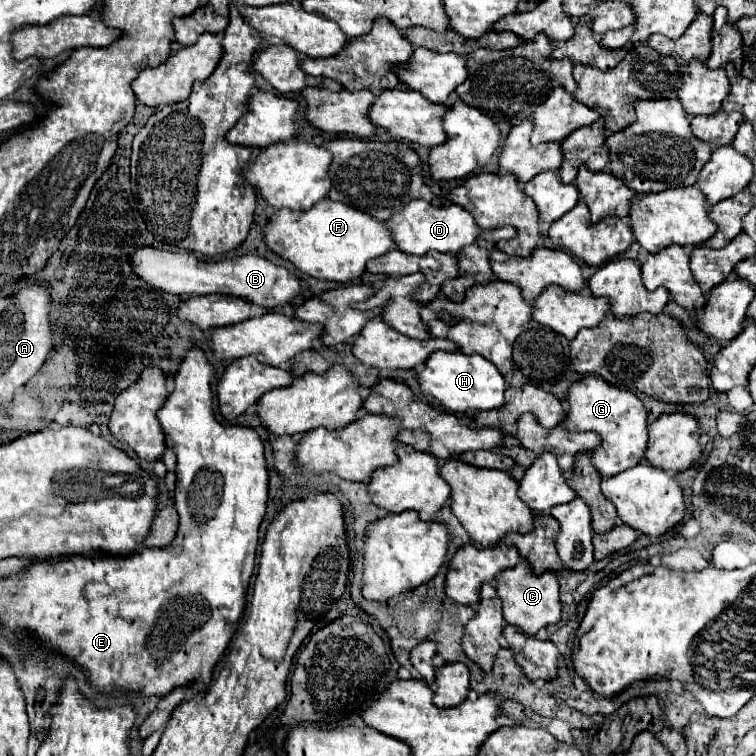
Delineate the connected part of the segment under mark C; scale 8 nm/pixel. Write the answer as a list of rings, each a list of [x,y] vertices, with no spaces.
[[[521,559],[515,567],[501,571],[495,577],[495,589],[503,603],[503,619],[523,631],[525,635],[535,635],[541,627],[553,625],[561,619],[561,601],[559,601],[559,583],[551,571],[533,575],[529,563]]]

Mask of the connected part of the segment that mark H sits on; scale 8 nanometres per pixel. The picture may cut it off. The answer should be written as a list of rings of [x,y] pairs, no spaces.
[[[433,351],[423,365],[415,367],[415,371],[423,397],[431,397],[431,401],[445,411],[475,413],[497,409],[503,405],[503,393],[507,389],[507,383],[499,375],[497,367],[481,355],[465,355],[461,351]]]

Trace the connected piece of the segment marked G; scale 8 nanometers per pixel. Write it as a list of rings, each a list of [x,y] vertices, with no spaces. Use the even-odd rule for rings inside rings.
[[[587,375],[575,381],[565,393],[565,419],[563,427],[569,431],[595,431],[601,437],[601,445],[593,449],[591,461],[601,477],[617,475],[629,467],[635,467],[647,447],[647,411],[643,403],[627,389],[611,387],[601,377]]]

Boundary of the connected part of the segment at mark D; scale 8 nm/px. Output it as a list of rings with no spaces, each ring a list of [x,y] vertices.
[[[423,199],[409,201],[399,213],[395,213],[391,219],[385,221],[387,229],[391,231],[391,237],[399,251],[407,255],[423,255],[427,251],[441,251],[441,253],[457,253],[467,243],[475,243],[475,237],[479,235],[479,227],[473,221],[471,213],[457,205],[445,205],[445,207],[433,207],[431,203],[425,203]]]

